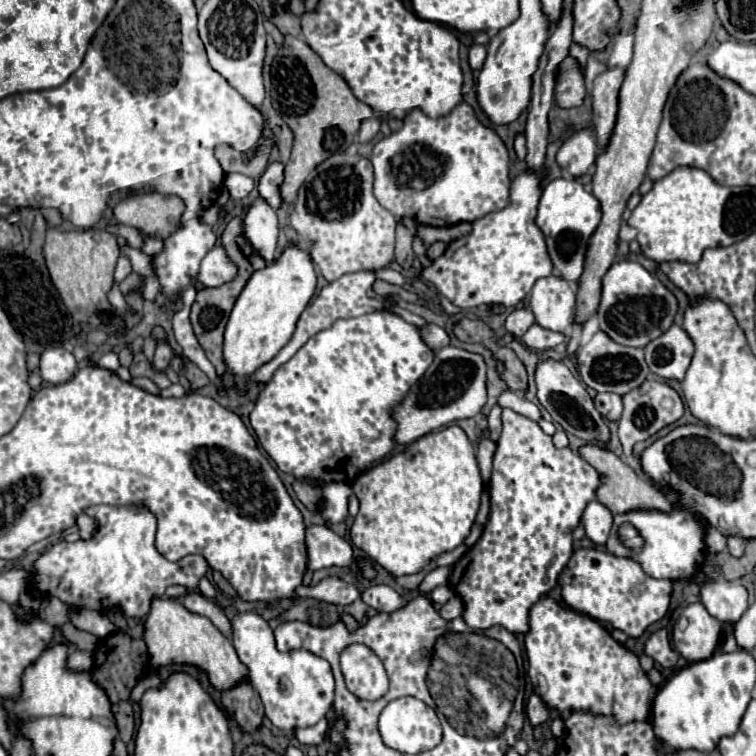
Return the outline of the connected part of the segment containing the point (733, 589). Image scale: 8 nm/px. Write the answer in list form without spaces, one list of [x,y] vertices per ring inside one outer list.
[[[708,580],[700,588],[700,598],[706,610],[720,622],[736,624],[748,608],[748,592],[740,582]]]

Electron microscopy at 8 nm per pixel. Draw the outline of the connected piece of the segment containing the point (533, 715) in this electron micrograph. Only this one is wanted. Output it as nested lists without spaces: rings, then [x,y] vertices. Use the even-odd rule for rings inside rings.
[[[534,692],[534,694],[530,696],[530,700],[528,700],[526,714],[528,714],[530,722],[532,722],[534,726],[538,726],[538,724],[544,724],[544,722],[550,718],[550,708],[548,708],[546,702],[542,700],[542,696]]]

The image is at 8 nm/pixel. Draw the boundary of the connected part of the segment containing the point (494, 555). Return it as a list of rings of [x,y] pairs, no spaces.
[[[510,408],[502,410],[502,434],[498,438],[498,448],[494,452],[494,468],[492,468],[492,478],[490,478],[490,518],[488,518],[488,522],[484,526],[484,532],[482,532],[480,540],[470,548],[470,552],[466,552],[466,556],[462,556],[462,560],[458,560],[454,564],[454,570],[452,570],[452,576],[450,576],[452,588],[456,590],[456,594],[464,602],[462,618],[466,620],[466,624],[470,628],[474,628],[474,630],[488,630],[488,628],[500,624],[508,632],[514,632],[514,634],[526,634],[530,630],[530,624],[528,624],[530,608],[532,608],[532,604],[536,604],[546,592],[550,592],[558,584],[558,578],[560,578],[562,570],[566,568],[566,564],[568,564],[568,560],[570,560],[570,556],[574,552],[574,548],[572,548],[572,532],[580,524],[580,518],[582,518],[588,502],[596,500],[596,490],[598,488],[600,488],[600,474],[596,472],[596,468],[592,468],[588,462],[584,462],[570,448],[556,448],[554,442],[552,442],[552,436],[548,436],[538,426],[538,422],[534,422],[534,420],[514,412]]]

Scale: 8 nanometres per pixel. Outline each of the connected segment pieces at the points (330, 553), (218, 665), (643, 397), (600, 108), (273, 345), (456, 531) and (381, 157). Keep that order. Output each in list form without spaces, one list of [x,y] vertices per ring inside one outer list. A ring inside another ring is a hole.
[[[310,526],[306,530],[306,546],[308,546],[308,568],[320,570],[330,566],[350,568],[354,562],[352,546],[334,534],[328,526]]]
[[[172,598],[152,600],[152,608],[146,618],[144,640],[148,644],[148,652],[156,668],[170,664],[192,664],[202,672],[206,672],[210,684],[220,692],[234,688],[242,680],[250,682],[248,668],[238,660],[232,642],[224,638],[222,632],[206,616],[186,612],[186,608],[182,608],[182,604]]]
[[[656,378],[644,380],[644,384],[640,388],[630,390],[622,398],[624,398],[624,412],[622,412],[622,418],[618,422],[618,426],[620,426],[618,436],[620,436],[620,442],[624,446],[626,456],[632,456],[632,448],[634,448],[636,442],[648,440],[658,430],[676,422],[684,414],[684,404],[682,404],[678,392],[674,388],[670,388],[668,384],[656,380]]]
[[[608,68],[594,80],[594,98],[592,98],[592,110],[594,110],[594,130],[598,136],[600,150],[604,150],[610,142],[612,130],[616,126],[618,116],[618,94],[622,86],[624,74],[620,68]]]
[[[288,246],[282,256],[254,272],[238,296],[224,332],[224,362],[228,372],[246,378],[270,362],[292,338],[298,316],[316,292],[316,272],[306,250]]]
[[[452,424],[440,432],[430,432],[418,438],[404,452],[398,452],[378,466],[366,470],[352,488],[360,500],[360,512],[350,530],[352,542],[392,576],[408,576],[422,572],[440,554],[464,544],[480,508],[482,478],[468,436],[462,428]]]
[[[466,102],[442,118],[430,118],[422,110],[410,112],[398,132],[392,132],[374,146],[370,162],[374,166],[374,196],[396,218],[408,216],[418,224],[444,228],[458,222],[474,222],[508,204],[508,150],[494,130],[476,120],[474,110]]]

